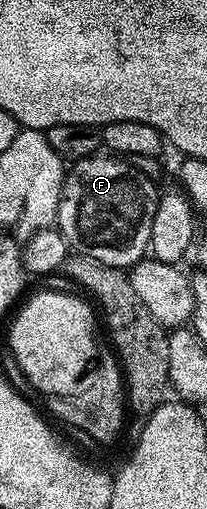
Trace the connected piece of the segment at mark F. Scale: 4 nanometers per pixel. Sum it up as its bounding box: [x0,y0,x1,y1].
[56,155,160,271]

